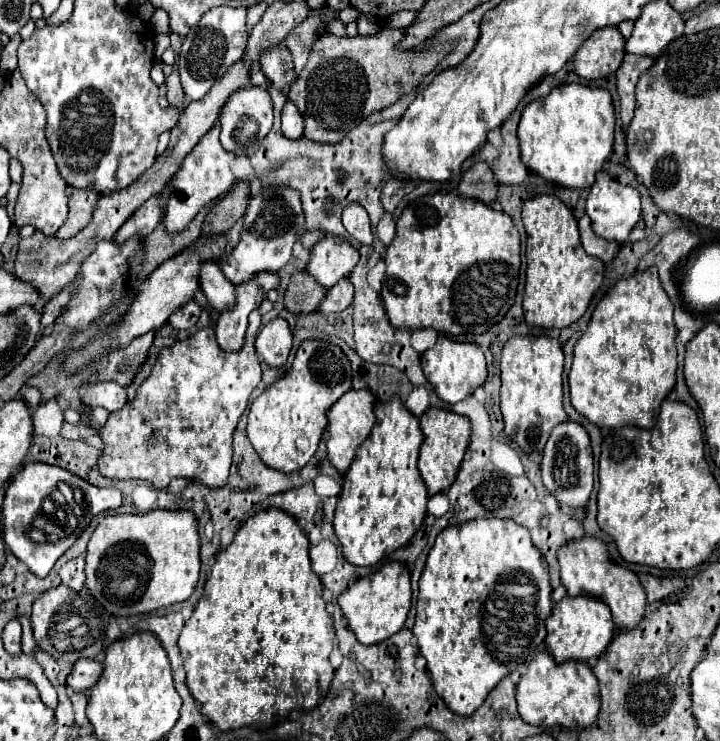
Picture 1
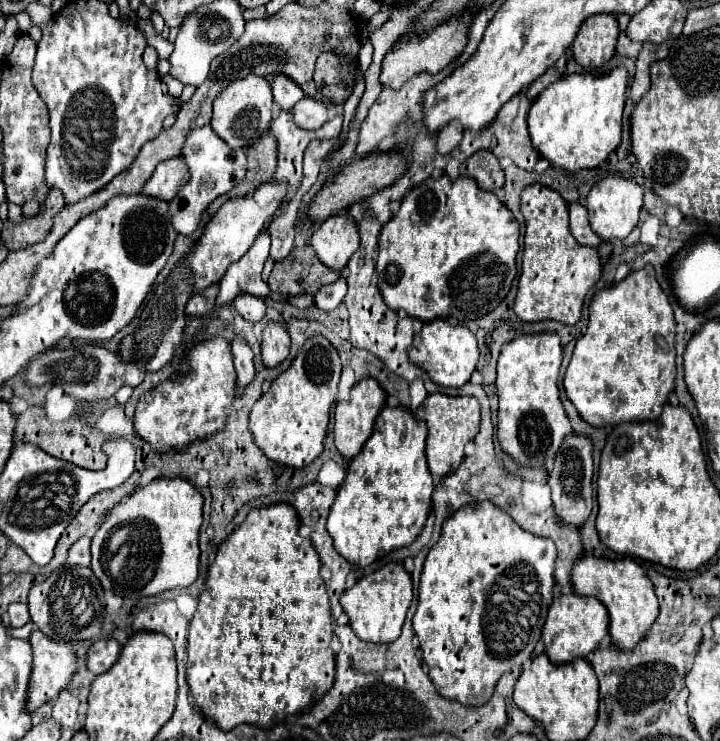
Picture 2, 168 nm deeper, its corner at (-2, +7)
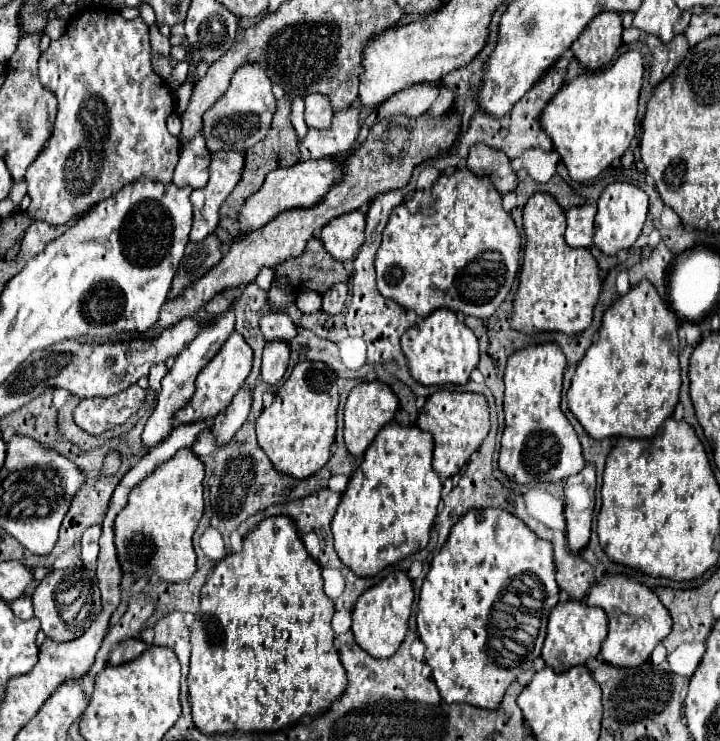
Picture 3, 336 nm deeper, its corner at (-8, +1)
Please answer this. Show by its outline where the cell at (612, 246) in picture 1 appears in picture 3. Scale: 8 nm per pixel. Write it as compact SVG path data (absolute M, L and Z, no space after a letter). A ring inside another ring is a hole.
M584 203L578 207L570 207L566 211L566 233L564 239L570 247L592 247L592 233L594 233L594 215L596 205Z

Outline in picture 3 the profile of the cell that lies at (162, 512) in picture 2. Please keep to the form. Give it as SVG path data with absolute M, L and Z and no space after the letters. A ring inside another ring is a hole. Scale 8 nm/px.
M192 447L178 449L176 455L160 463L146 479L142 479L128 495L128 505L116 517L116 549L122 571L134 573L138 579L148 575L170 583L186 581L196 571L196 553L192 535L204 513L204 465Z

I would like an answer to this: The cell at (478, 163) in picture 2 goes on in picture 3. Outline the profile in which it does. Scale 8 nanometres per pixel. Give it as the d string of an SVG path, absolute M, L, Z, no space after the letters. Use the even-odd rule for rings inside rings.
M478 143L470 149L468 155L468 169L476 175L486 175L492 179L494 187L504 195L508 191L514 191L518 185L516 171L510 165L510 159L504 151L492 149L484 143Z

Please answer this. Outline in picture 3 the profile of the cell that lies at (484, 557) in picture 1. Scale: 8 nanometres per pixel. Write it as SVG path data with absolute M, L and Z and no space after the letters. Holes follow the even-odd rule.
M472 509L452 527L448 541L444 543L440 553L432 559L430 571L424 577L424 585L422 585L420 601L418 601L418 615L416 615L418 635L420 635L420 639L426 647L424 661L432 667L432 679L438 685L440 695L446 703L468 703L468 705L474 705L474 707L480 707L480 709L498 709L508 685L512 681L516 681L516 677L522 671L532 669L532 661L536 657L540 657L540 651L542 651L542 643L544 643L544 637L546 637L546 625L548 625L548 615L558 603L558 591L560 589L556 585L554 573L556 571L554 571L552 543L546 541L546 539L540 539L518 517L514 517L508 511L502 511L502 509Z

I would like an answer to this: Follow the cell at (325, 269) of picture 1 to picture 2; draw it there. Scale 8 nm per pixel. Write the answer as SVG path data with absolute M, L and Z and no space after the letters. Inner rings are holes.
M344 213L330 215L314 229L310 237L310 245L326 267L334 271L342 271L350 261L352 253L360 247L356 221Z

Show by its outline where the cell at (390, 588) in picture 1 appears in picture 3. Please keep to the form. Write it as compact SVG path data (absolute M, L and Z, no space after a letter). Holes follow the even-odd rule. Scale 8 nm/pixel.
M390 571L378 585L366 589L352 609L352 633L356 643L376 659L386 659L394 655L408 631L412 601L414 591L410 577L404 571Z

